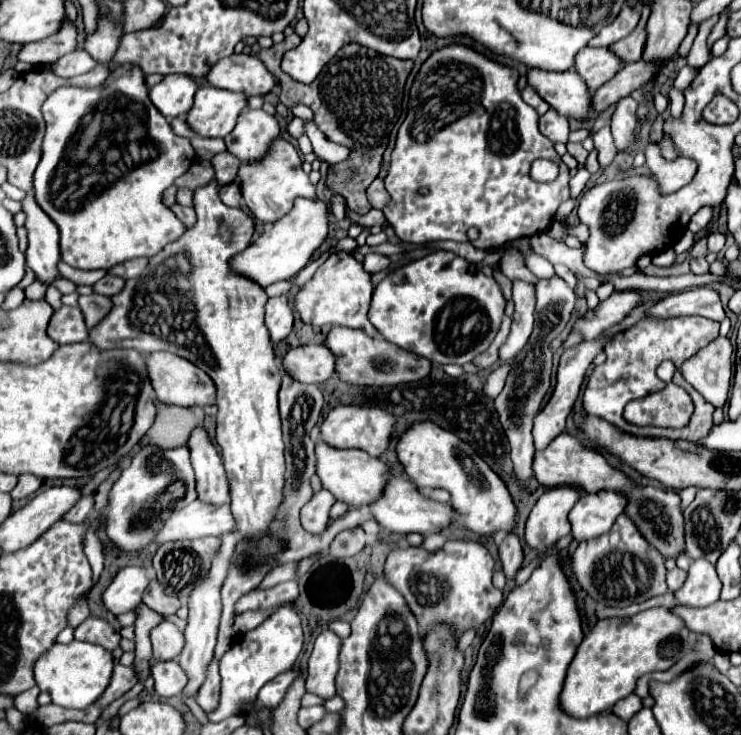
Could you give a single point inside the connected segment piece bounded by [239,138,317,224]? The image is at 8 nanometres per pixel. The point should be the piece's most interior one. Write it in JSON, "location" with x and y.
{"location":[269,188]}

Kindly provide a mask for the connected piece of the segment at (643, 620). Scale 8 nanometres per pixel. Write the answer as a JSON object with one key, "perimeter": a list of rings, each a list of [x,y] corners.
{"perimeter":[[[651,608],[631,618],[605,618],[583,638],[573,662],[569,664],[561,706],[575,718],[587,718],[603,710],[611,710],[621,698],[629,696],[643,674],[669,670],[683,658],[691,642],[681,616],[667,608]]]}

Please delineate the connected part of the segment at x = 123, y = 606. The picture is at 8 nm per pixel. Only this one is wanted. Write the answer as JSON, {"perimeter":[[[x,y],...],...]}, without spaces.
{"perimeter":[[[127,566],[119,570],[109,588],[103,594],[107,610],[115,616],[135,610],[143,602],[143,594],[149,586],[149,576],[145,568]]]}

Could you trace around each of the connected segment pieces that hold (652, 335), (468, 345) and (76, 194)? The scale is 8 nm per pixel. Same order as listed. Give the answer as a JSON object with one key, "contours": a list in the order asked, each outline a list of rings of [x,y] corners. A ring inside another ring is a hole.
{"contours":[[[[675,316],[675,318],[665,318],[665,320],[651,320],[651,318],[639,320],[629,330],[617,334],[615,340],[607,346],[607,350],[605,350],[607,360],[601,366],[595,366],[593,374],[589,376],[587,388],[583,392],[583,408],[587,410],[587,414],[595,414],[599,418],[605,418],[613,426],[617,426],[617,428],[621,428],[621,430],[625,430],[629,434],[635,434],[635,436],[649,436],[649,438],[663,438],[665,436],[665,438],[671,438],[671,440],[683,438],[683,440],[691,440],[695,444],[701,442],[709,434],[709,430],[713,428],[711,416],[713,416],[715,408],[691,384],[687,384],[683,380],[683,376],[679,372],[679,366],[689,356],[693,356],[699,348],[707,346],[711,340],[715,340],[719,336],[719,334],[715,334],[715,326],[719,326],[719,322],[703,318],[703,316]],[[663,360],[671,360],[675,364],[675,368],[677,368],[675,376],[673,376],[673,384],[685,388],[689,392],[689,396],[693,398],[695,412],[693,412],[691,422],[681,430],[655,428],[655,426],[641,428],[641,426],[629,424],[623,418],[623,410],[625,410],[627,402],[645,398],[645,396],[649,396],[649,394],[653,394],[657,390],[663,390],[667,386],[655,374],[657,366]]],[[[437,250],[433,254],[427,254],[419,260],[409,262],[407,266],[383,278],[375,288],[371,308],[369,308],[369,318],[371,318],[371,324],[375,324],[375,328],[379,330],[379,334],[385,340],[397,344],[399,348],[409,350],[417,356],[429,358],[431,362],[437,362],[437,364],[463,366],[471,362],[477,354],[489,348],[495,334],[499,332],[501,320],[505,316],[505,306],[507,306],[507,300],[495,278],[485,276],[479,266],[467,262],[465,258],[453,252]]],[[[121,64],[115,66],[109,74],[109,78],[97,86],[97,88],[81,88],[81,86],[61,86],[53,94],[47,96],[43,102],[43,120],[45,120],[45,136],[41,144],[41,162],[35,170],[35,198],[41,210],[59,226],[61,232],[61,260],[67,262],[73,268],[81,270],[95,270],[95,268],[111,268],[119,262],[137,258],[137,256],[155,256],[167,242],[173,242],[185,232],[185,226],[175,218],[175,214],[161,202],[163,192],[181,176],[189,170],[189,166],[195,162],[195,150],[187,138],[177,136],[171,130],[171,124],[163,118],[163,114],[151,104],[147,96],[147,84],[145,84],[145,74],[141,72],[139,66],[135,64]]]]}

